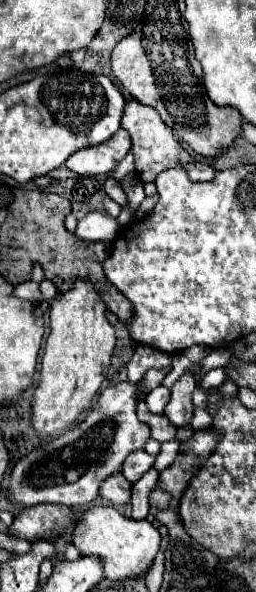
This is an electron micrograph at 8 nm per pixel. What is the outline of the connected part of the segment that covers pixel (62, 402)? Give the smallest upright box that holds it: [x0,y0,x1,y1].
[31,282,115,436]

